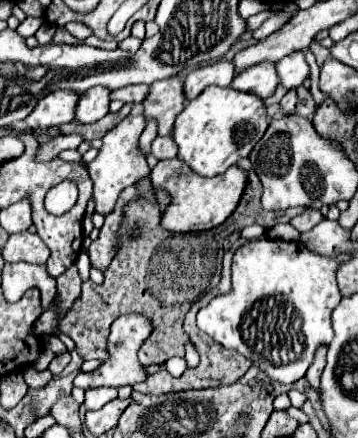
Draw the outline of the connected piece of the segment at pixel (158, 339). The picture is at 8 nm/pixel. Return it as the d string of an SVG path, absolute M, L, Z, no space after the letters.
M248 171L248 185L240 199L236 211L216 229L204 233L172 233L160 225L160 207L154 201L150 181L138 181L142 199L130 203L126 209L124 223L120 227L122 247L112 259L110 267L104 271L104 283L96 285L90 279L82 283L82 295L74 303L72 311L60 321L58 329L76 343L76 351L82 359L104 361L106 355L106 337L110 325L116 317L126 313L144 313L152 317L154 331L144 341L138 351L138 359L144 367L162 365L170 357L184 357L184 345L190 341L182 329L184 317L190 311L192 303L198 301L206 291L218 285L222 271L222 243L234 233L242 231L246 225L258 223L264 229L272 229L278 223L288 223L292 217L300 215L304 209L286 209L286 211L266 211L260 205L262 184L255 171Z

